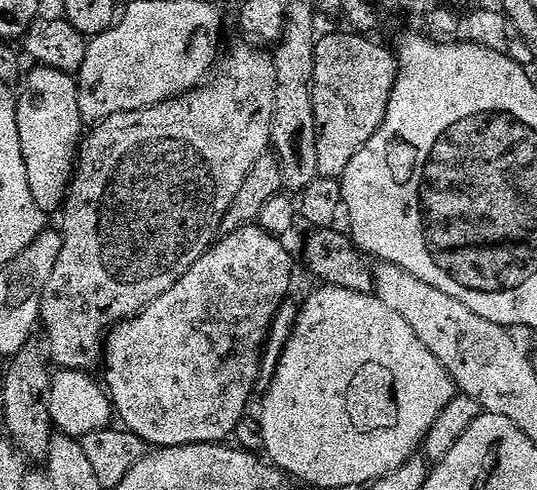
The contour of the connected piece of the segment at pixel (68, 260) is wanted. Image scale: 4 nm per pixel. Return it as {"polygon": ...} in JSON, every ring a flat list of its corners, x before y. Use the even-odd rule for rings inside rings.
{"polygon":[[250,43,235,45,231,54,222,62,223,74,210,83,204,83,190,93,181,93,177,97,170,97,167,101,157,103,153,107,145,107,137,111,125,111,117,115,109,115,109,119,98,122,95,129,82,138,75,176,71,179,71,188,67,191,67,199,61,210,63,217,63,246,61,255,57,255,57,267,53,267,53,275,49,275,49,283,45,283,45,295,41,303,41,333,47,336,45,353,52,366,59,369,82,369,95,371,100,368,105,357,105,342,108,333,122,321,128,321,130,317,136,317,153,299,165,295,169,287,176,285,182,277,205,255,208,249,215,244,220,236,223,220,233,207,233,199,237,199,237,191,241,191,249,171,257,164,257,159,265,155,272,148,271,124,273,123,273,111,277,99,277,71,272,54,266,48]]}

